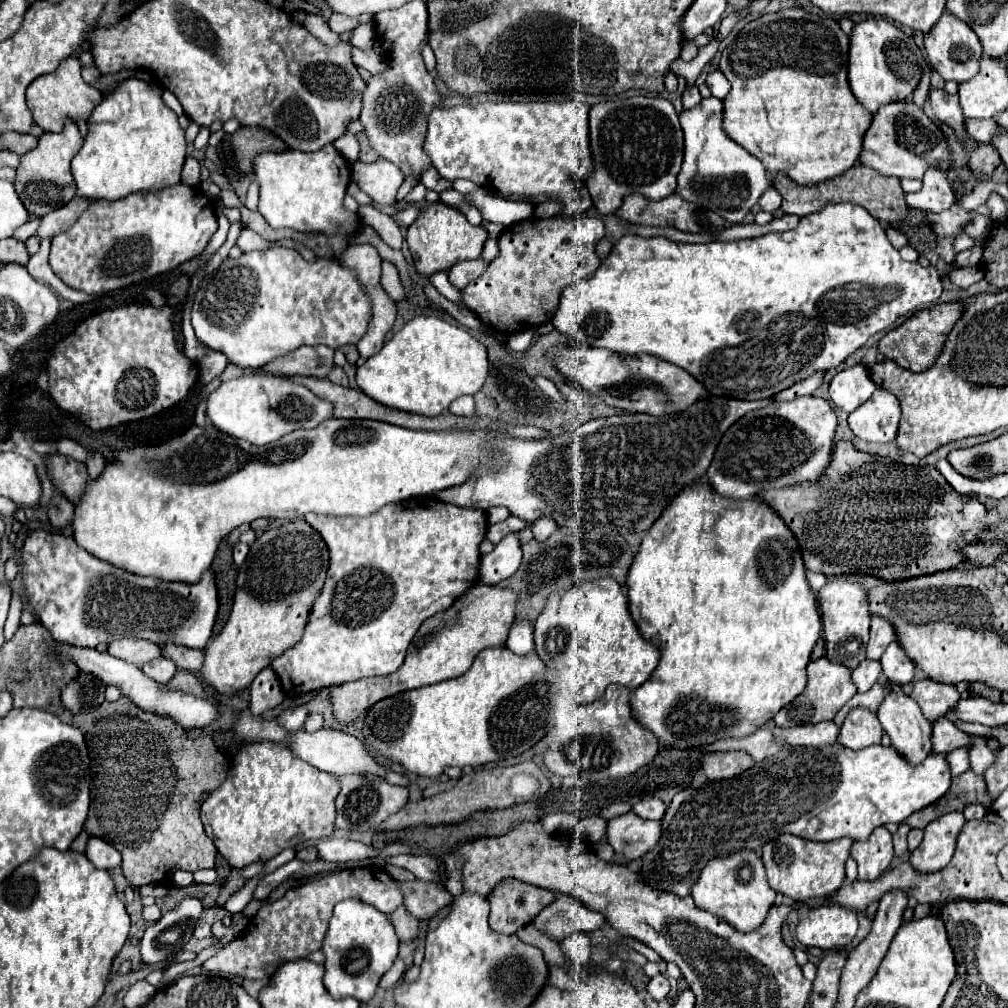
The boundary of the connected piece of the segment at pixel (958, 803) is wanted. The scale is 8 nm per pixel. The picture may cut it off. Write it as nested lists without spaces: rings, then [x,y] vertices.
[[[966,770],[964,774],[960,774],[952,780],[952,786],[944,794],[944,798],[940,798],[938,802],[926,806],[924,810],[918,810],[912,816],[908,816],[906,824],[910,828],[926,828],[926,824],[930,824],[932,820],[938,820],[942,814],[962,810],[964,806],[974,804],[974,802],[982,804],[984,808],[990,810],[994,800],[990,800],[990,796],[986,796],[984,776],[978,776],[972,770]]]

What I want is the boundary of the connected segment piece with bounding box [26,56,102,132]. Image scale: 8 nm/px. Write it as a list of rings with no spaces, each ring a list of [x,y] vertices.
[[[74,56],[70,60],[62,60],[62,64],[58,66],[58,72],[50,76],[38,76],[38,80],[34,80],[30,88],[26,88],[26,104],[34,116],[34,122],[42,130],[50,130],[50,132],[60,132],[64,128],[64,118],[70,118],[70,120],[84,118],[86,120],[92,108],[100,100],[102,100],[102,92],[98,92],[96,88],[92,88],[90,84],[82,80],[80,62]]]

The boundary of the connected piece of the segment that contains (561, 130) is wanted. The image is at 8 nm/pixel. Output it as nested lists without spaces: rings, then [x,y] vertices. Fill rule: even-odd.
[[[566,100],[566,102],[480,102],[480,104],[458,104],[452,108],[438,108],[430,114],[430,124],[428,124],[428,136],[424,142],[424,150],[428,152],[434,168],[440,172],[442,178],[446,180],[458,180],[458,178],[466,178],[474,184],[484,184],[492,190],[504,192],[504,194],[526,194],[532,198],[532,204],[540,204],[546,200],[556,200],[564,206],[564,214],[566,216],[578,216],[584,214],[592,200],[586,188],[586,178],[592,172],[592,156],[590,156],[590,138],[588,138],[588,110],[590,106],[580,102],[580,100]]]

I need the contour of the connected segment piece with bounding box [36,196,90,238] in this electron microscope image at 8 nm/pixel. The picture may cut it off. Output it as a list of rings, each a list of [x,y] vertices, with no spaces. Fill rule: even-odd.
[[[76,196],[64,208],[56,208],[48,216],[44,216],[36,236],[38,238],[52,238],[52,236],[68,230],[88,206],[90,206],[90,200],[82,200],[82,196]]]

